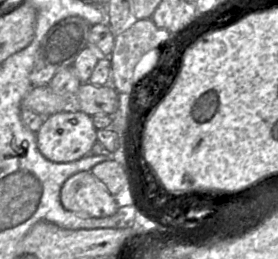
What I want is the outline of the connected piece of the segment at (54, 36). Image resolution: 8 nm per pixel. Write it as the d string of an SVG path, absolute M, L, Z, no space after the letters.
M72 16L61 20L47 32L30 74L31 88L47 86L57 72L73 65L88 45L91 26L83 18Z

